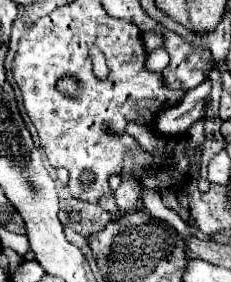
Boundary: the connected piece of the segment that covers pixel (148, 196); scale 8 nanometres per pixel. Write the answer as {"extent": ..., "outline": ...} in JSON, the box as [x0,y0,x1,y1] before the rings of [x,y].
{"extent":[144,190,190,238],"outline":[[[144,190],[144,204],[146,204],[146,208],[148,208],[148,212],[150,212],[152,216],[156,216],[156,218],[160,218],[160,220],[170,222],[170,224],[172,224],[172,226],[174,226],[174,228],[176,228],[184,238],[188,238],[188,236],[190,236],[186,222],[184,222],[176,212],[168,210],[168,208],[162,204],[162,200],[160,200],[160,194],[158,194],[158,192]]]}

